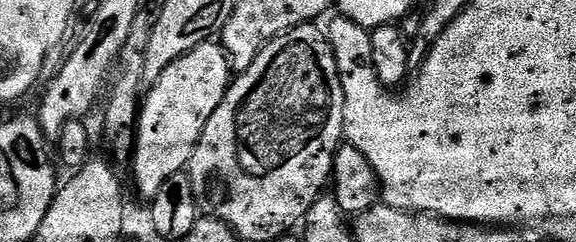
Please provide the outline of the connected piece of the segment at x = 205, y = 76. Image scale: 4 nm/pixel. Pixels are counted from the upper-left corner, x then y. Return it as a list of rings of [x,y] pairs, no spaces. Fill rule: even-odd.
[[[218,41],[203,42],[185,56],[173,60],[156,82],[150,83],[141,102],[139,129],[135,136],[133,163],[135,186],[144,200],[161,192],[165,180],[188,169],[205,124],[227,95],[233,81],[233,71],[227,54]]]

